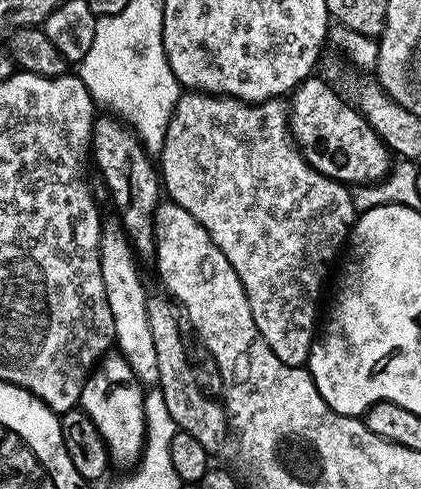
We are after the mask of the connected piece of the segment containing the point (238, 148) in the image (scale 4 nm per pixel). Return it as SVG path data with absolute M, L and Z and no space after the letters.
M185 91L171 113L171 121L167 125L167 135L163 141L163 149L159 153L159 178L163 191L172 202L177 203L219 245L219 249L231 261L235 273L239 273L239 281L243 281L243 289L247 293L247 301L251 305L251 317L255 317L255 325L259 333L270 345L277 343L312 344L315 338L313 326L317 323L317 306L321 303L321 290L325 287L325 278L329 275L329 266L337 259L337 247L344 248L349 242L349 232L357 222L359 208L346 184L336 179L328 179L323 173L316 171L301 156L301 150L293 142L293 133L289 130L289 112L280 98L267 99L264 103L245 103L241 99L229 99L225 95L207 95L204 91Z

